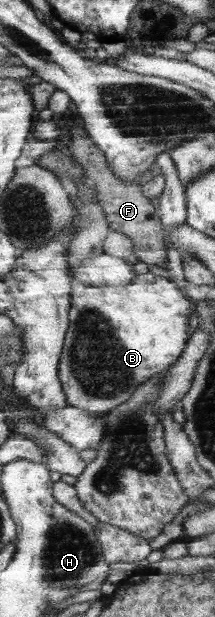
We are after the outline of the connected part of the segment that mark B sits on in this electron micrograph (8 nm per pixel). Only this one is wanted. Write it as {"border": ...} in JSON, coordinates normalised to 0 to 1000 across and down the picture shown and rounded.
{"border":[[[637,444],[595,464],[409,464],[344,451],[330,480],[330,527],[312,538],[274,608],[316,656],[419,673],[484,674],[605,650],[656,624],[730,606],[781,601],[851,577],[893,543],[888,511],[916,493],[865,481],[795,452],[707,444]]]}

